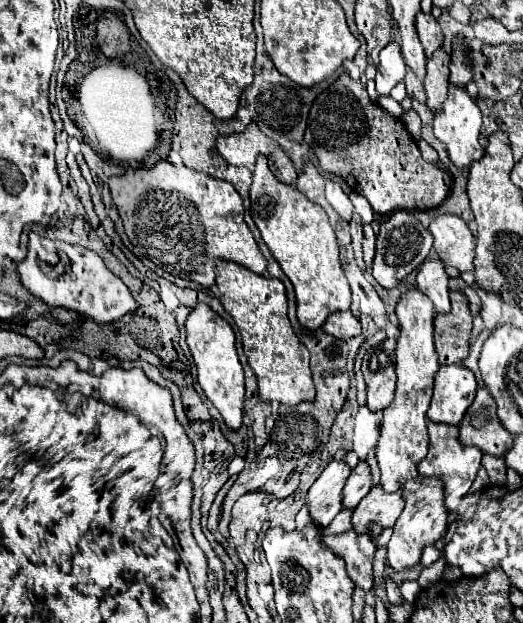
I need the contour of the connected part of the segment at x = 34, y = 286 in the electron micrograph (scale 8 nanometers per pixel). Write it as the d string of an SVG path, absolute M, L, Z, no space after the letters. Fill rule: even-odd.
M62 245L62 253L66 253L70 265L66 269L66 273L62 275L50 275L48 267L52 267L52 261L38 261L34 259L34 253L28 255L20 265L20 279L22 285L36 295L38 299L42 299L44 303L52 305L52 307L66 307L84 315L90 315L96 323L112 323L118 321L120 317L124 317L126 313L136 311L138 303L134 301L130 289L122 283L120 277L116 277L106 265L104 261L90 249L80 247L80 245Z

